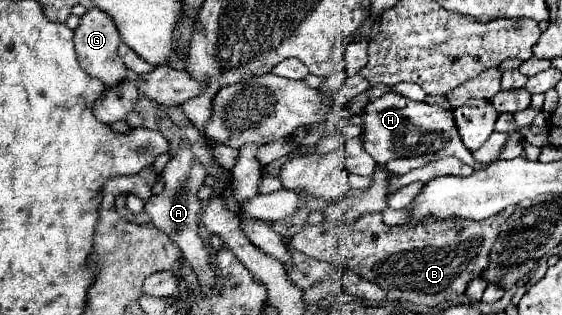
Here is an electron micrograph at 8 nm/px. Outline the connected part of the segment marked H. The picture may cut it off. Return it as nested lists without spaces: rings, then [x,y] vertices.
[[[399,93],[383,95],[375,101],[371,101],[363,109],[363,149],[375,159],[375,163],[385,167],[391,175],[403,175],[411,169],[423,167],[431,161],[437,161],[441,157],[457,157],[459,161],[481,169],[487,165],[481,165],[475,161],[471,151],[459,141],[459,133],[455,129],[453,113],[445,111],[439,105],[429,103],[417,103],[407,97],[401,97]]]

